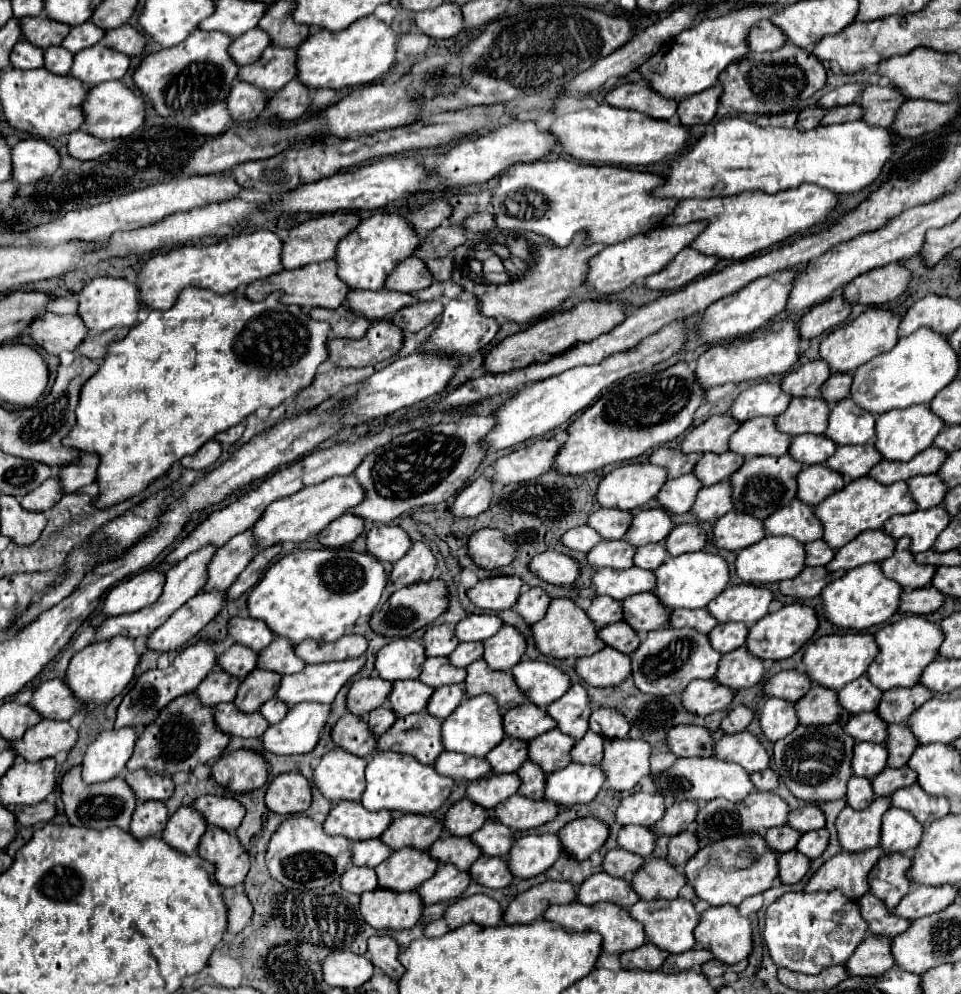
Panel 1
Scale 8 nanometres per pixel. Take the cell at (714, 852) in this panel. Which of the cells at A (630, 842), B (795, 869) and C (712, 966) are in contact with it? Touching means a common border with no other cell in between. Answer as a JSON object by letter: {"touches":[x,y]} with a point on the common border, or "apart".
{"A":"apart","B":{"touches":[777,866]},"C":"apart"}

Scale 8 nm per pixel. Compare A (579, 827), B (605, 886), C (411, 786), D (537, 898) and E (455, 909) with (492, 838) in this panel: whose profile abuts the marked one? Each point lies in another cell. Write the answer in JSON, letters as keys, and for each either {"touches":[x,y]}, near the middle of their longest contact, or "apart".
{"A":"apart","B":"apart","C":"apart","D":"apart","E":"apart"}

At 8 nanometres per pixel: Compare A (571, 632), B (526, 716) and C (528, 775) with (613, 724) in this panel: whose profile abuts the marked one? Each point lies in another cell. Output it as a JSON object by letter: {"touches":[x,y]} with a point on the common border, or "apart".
{"A":"apart","B":"apart","C":"apart"}

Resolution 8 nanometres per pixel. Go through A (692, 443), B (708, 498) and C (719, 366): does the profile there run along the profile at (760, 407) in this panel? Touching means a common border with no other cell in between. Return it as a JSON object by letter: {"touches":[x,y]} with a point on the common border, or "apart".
{"A":{"touches":[733,417]},"B":"apart","C":{"touches":[762,380]}}

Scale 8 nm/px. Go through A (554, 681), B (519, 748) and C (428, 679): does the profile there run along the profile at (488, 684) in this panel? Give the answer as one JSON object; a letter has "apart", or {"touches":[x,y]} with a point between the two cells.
{"A":{"touches":[517,686]},"B":"apart","C":{"touches":[465,675]}}

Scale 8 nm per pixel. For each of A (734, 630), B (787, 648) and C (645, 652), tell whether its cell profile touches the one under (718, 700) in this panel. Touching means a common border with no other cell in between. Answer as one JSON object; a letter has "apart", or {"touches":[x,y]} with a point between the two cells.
{"A":"apart","B":"apart","C":{"touches":[696,679]}}

